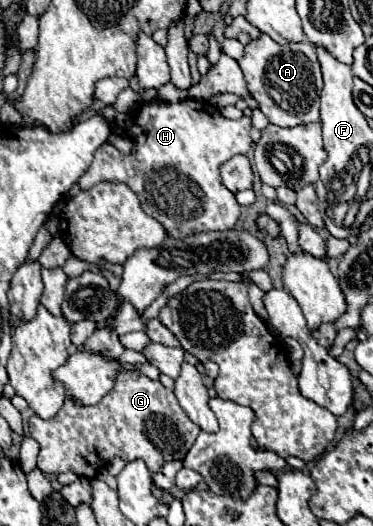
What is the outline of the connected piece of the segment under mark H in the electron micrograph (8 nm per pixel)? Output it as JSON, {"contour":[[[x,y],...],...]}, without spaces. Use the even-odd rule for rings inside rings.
{"contour":[[[153,100],[143,104],[141,110],[149,110],[147,116],[141,120],[141,128],[139,132],[129,128],[127,134],[133,140],[133,152],[131,154],[123,154],[119,152],[113,144],[105,142],[97,148],[93,164],[89,166],[89,170],[79,178],[79,188],[81,190],[89,190],[93,184],[101,182],[101,180],[115,180],[115,182],[123,182],[127,184],[137,198],[141,200],[141,208],[153,216],[171,238],[185,238],[185,236],[195,236],[197,232],[225,232],[229,228],[235,226],[237,218],[239,218],[239,204],[233,196],[233,192],[229,192],[219,178],[219,166],[229,160],[235,154],[247,154],[253,146],[251,138],[249,138],[249,130],[251,130],[251,120],[249,116],[243,116],[239,120],[227,120],[225,116],[221,116],[221,112],[209,104],[209,102],[201,102],[201,100],[181,100],[177,104],[165,102],[165,100]]]}

